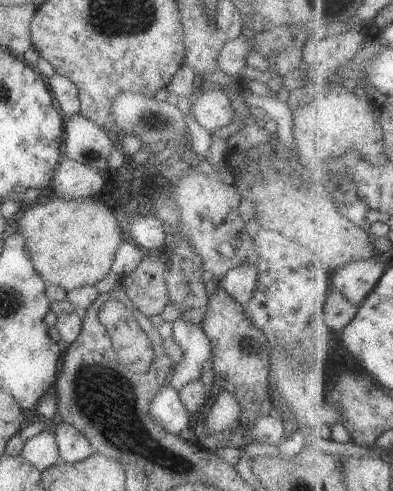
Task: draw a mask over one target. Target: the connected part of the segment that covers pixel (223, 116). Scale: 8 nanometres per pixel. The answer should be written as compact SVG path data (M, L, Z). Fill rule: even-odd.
M224 88L205 91L191 106L190 120L196 121L200 127L212 134L214 131L229 125L233 118L230 100Z

